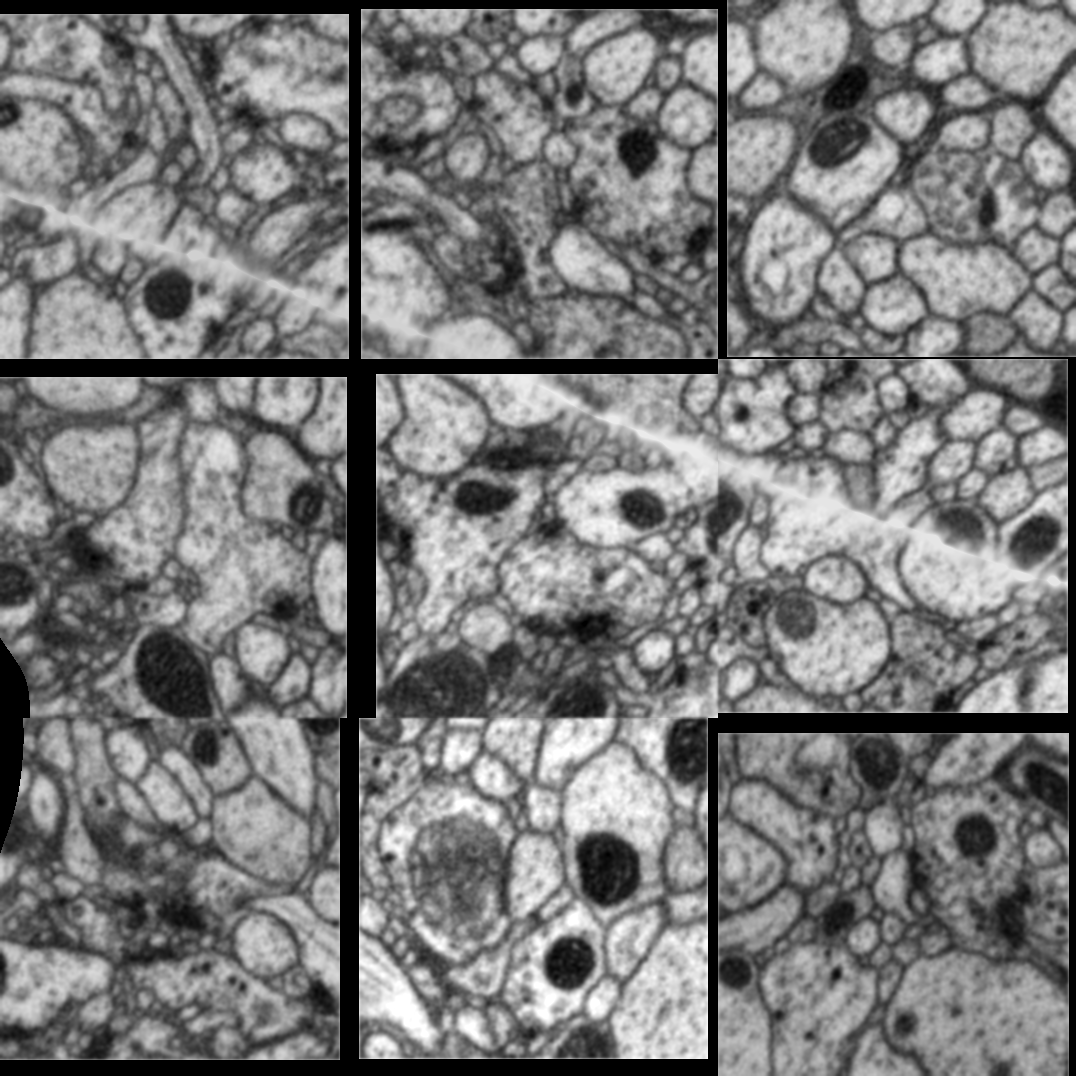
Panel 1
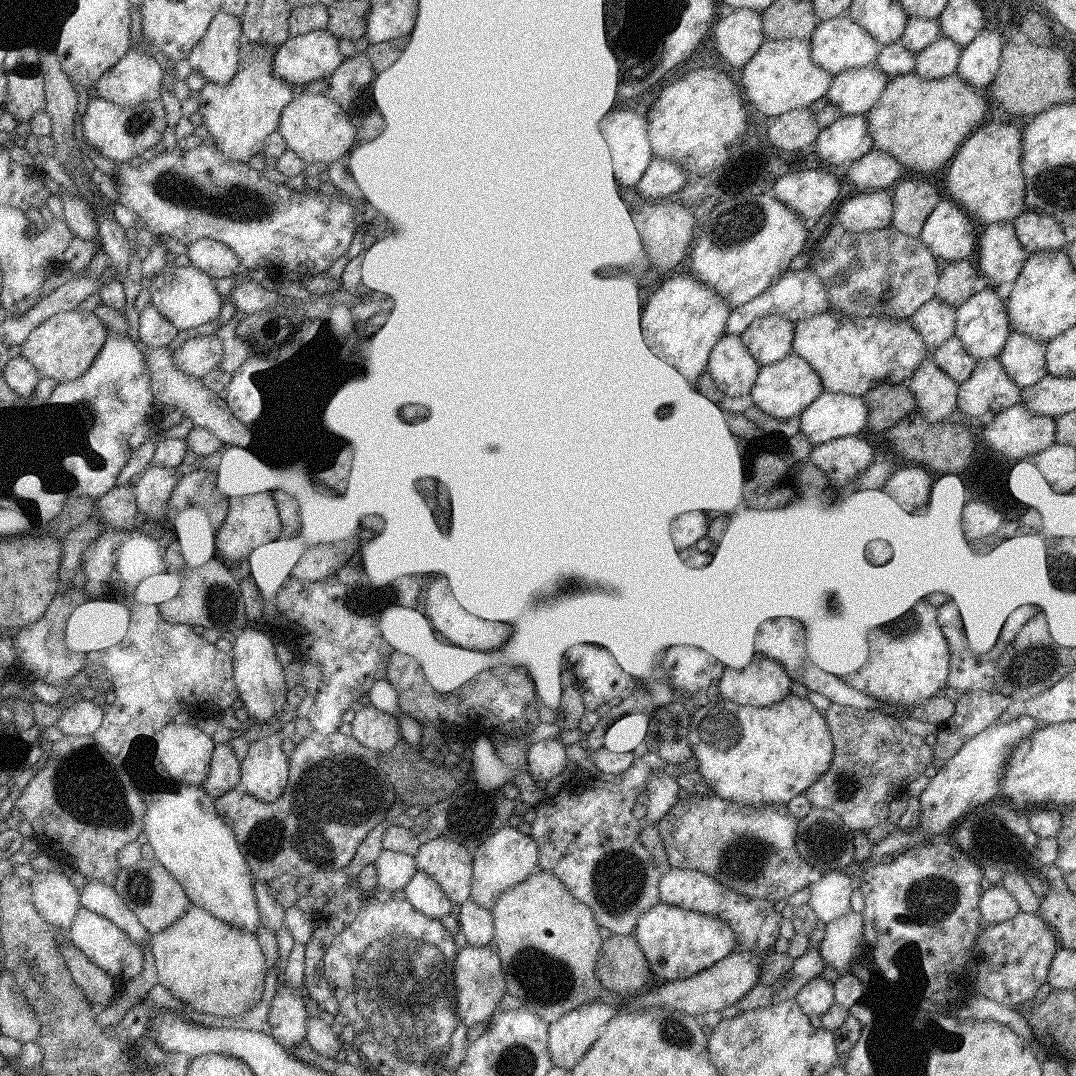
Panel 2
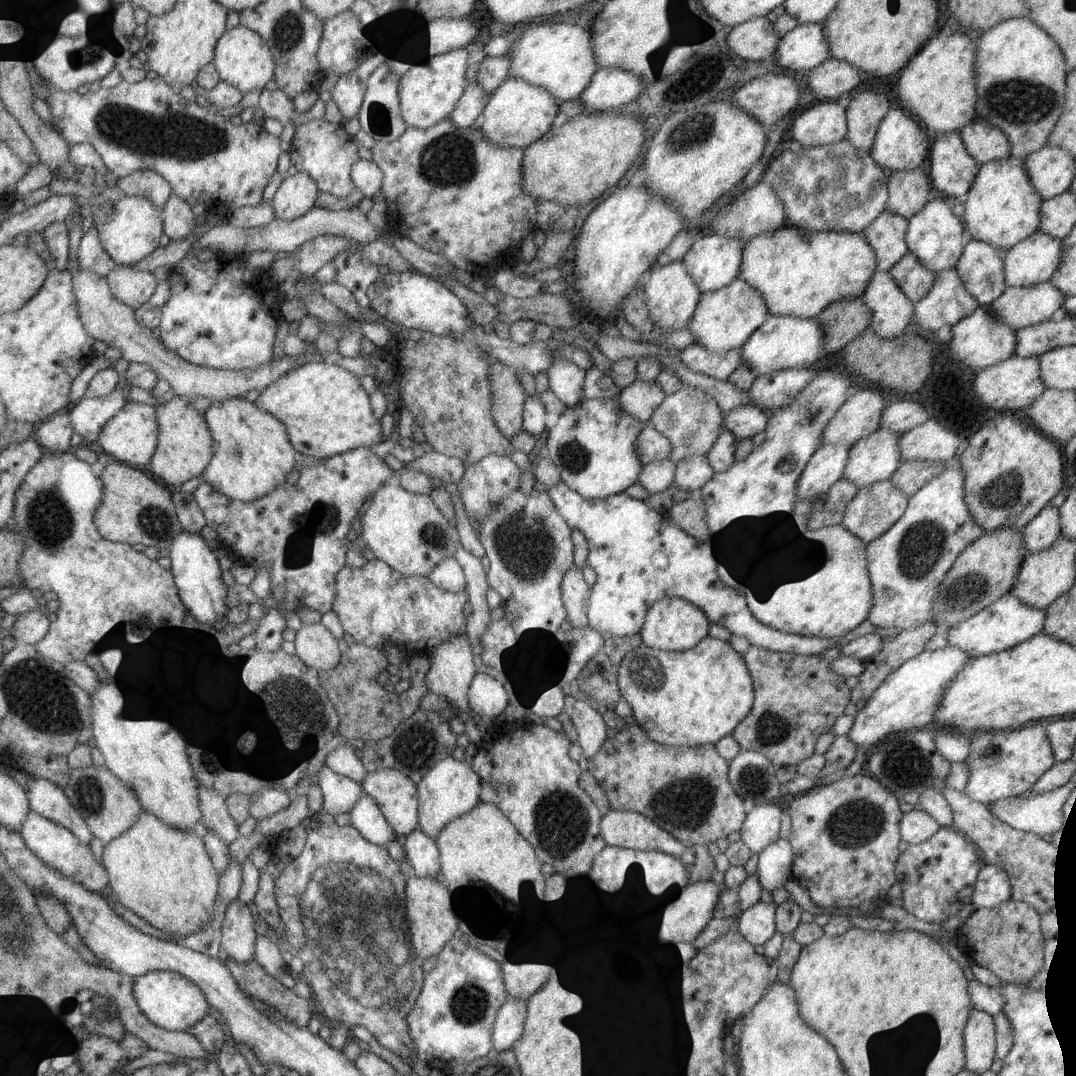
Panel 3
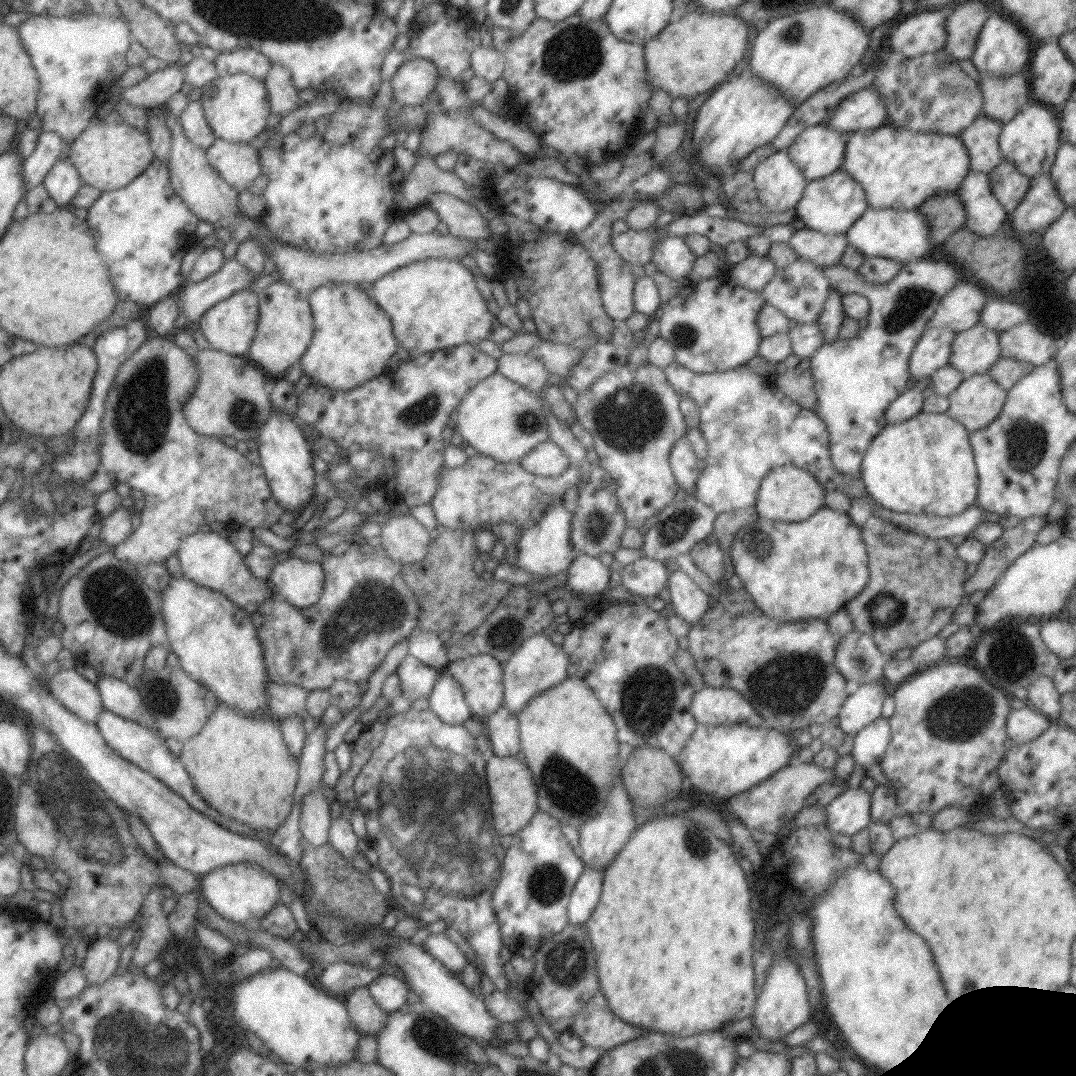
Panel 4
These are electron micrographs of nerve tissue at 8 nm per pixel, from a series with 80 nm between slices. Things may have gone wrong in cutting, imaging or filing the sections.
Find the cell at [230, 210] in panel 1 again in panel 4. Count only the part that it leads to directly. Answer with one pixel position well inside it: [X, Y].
[193, 123]

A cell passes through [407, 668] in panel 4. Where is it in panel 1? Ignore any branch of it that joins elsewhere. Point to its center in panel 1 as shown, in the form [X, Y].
[458, 750]

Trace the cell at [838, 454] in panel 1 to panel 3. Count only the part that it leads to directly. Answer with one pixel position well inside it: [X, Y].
[692, 474]

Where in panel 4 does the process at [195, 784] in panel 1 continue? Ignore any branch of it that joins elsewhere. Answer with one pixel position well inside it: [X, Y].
[117, 696]

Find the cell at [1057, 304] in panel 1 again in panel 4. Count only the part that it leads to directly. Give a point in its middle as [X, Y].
[1008, 187]

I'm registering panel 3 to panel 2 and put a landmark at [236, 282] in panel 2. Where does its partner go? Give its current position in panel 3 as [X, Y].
[174, 215]

